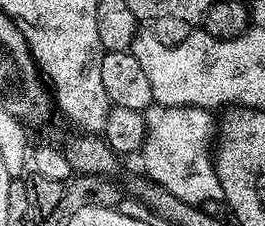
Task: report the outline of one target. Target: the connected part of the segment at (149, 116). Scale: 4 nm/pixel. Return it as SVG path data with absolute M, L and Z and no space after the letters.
M153 104L143 111L143 116L147 124L147 136L140 153L140 160L144 162L143 173L188 205L198 206L208 200L219 201L223 194L212 155L211 140L216 134L213 111L197 106Z

